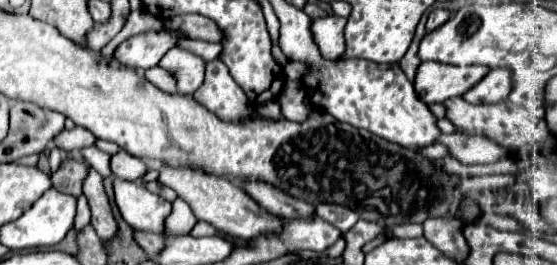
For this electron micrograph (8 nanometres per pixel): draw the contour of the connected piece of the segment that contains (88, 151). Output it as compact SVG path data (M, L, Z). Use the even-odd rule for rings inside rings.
M85 148L85 150L81 150L81 154L89 160L89 164L91 164L103 178L107 178L107 176L113 174L113 172L111 172L111 154L107 154L107 152L99 150L99 148Z

